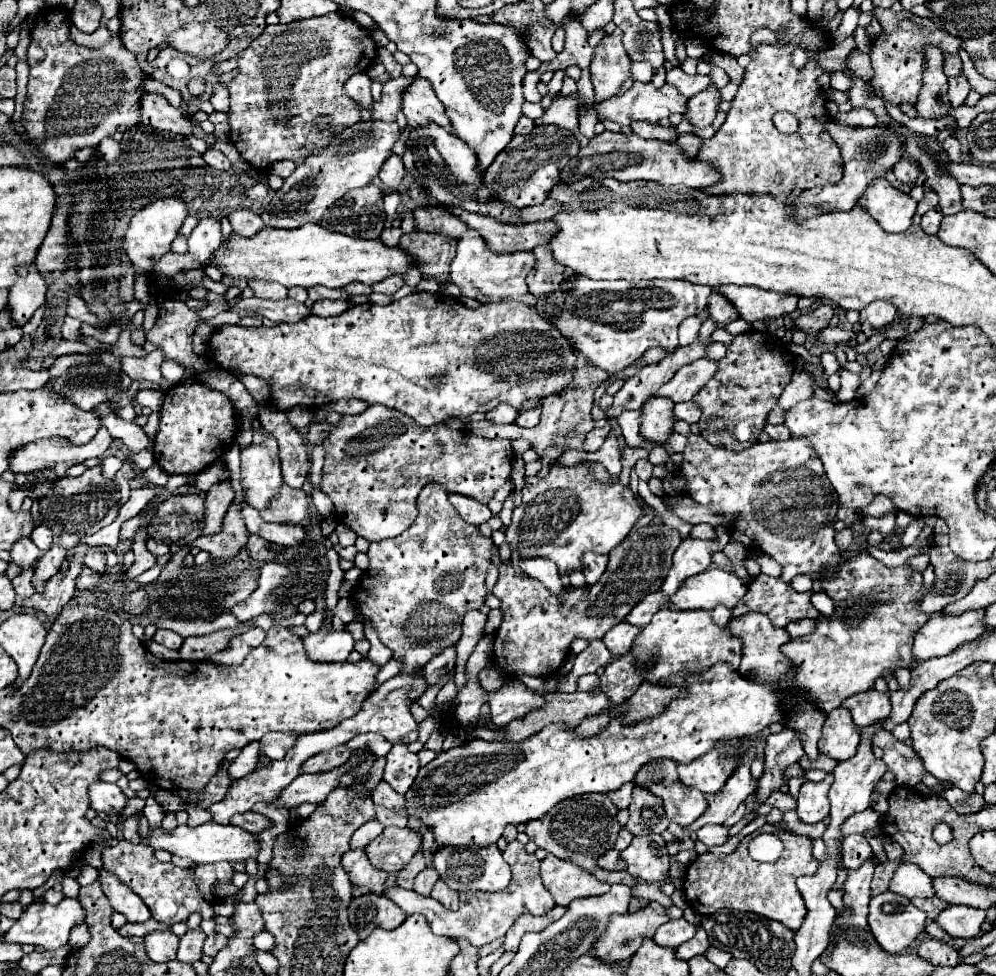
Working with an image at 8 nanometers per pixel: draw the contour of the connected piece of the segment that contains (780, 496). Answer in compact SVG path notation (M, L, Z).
M691 433L687 439L689 443L683 451L683 461L679 465L679 475L683 475L687 483L685 495L717 515L729 513L733 523L725 525L725 529L731 541L771 555L783 567L781 579L785 583L791 583L795 575L821 577L839 565L835 541L825 541L825 471L823 463L817 459L817 455L813 455L809 443L797 443L795 439L787 439L783 443L767 441L753 443L743 451L731 451L727 447L711 445L695 433Z

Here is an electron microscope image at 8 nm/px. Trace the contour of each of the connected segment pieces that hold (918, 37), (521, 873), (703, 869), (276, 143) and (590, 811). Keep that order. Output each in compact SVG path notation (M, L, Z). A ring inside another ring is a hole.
M873 7L873 11L871 11L871 13L873 13L873 17L875 17L875 19L877 19L877 21L879 21L879 25L881 25L881 29L883 29L883 31L881 31L881 35L877 35L877 37L875 37L875 39L873 39L873 43L871 43L871 53L869 53L869 57L871 57L871 67L873 67L873 71L875 71L875 75L873 75L873 77L871 77L871 81L869 81L869 85L871 85L871 87L873 87L873 89L875 89L875 91L877 91L877 95L881 95L881 97L883 97L883 99L887 99L887 101L889 101L889 103L893 103L893 105L901 105L901 103L909 103L909 105L913 105L913 103L915 103L915 101L917 101L917 95L919 95L919 91L921 91L921 87L923 87L923 73L925 73L925 49L923 49L923 47L927 47L927 45L935 45L935 47L939 47L939 49L941 49L941 53L947 53L947 55L959 55L959 53L961 53L961 51L963 51L963 47L961 47L961 43L963 43L963 41L961 41L961 39L959 39L959 37L953 37L953 35L949 35L949 33L947 33L947 31L943 31L943 29L937 29L937 27L935 27L935 29L933 29L933 21L931 21L931 19L929 19L929 17L917 17L917 15L913 15L913 13L911 13L911 11L901 11L901 13L895 13L895 11L893 11L893 9L883 9L883 7ZM901 19L911 19L911 21L915 21L915 23L917 23L917 25L925 25L925 27L931 27L931 29L933 29L933 31L931 31L931 33L929 33L929 35L923 35L923 33L921 33L921 31L903 31L903 29L901 29L901 27L899 27L899 21L901 21Z
M517 839L511 841L507 845L507 849L503 851L503 857L511 865L511 871L513 871L513 879L511 879L509 887L505 887L503 891L495 891L495 893L485 893L485 891L459 893L459 909L457 911L445 909L433 897L421 897L419 893L407 891L407 889L401 889L401 887L391 887L387 891L387 897L391 901L395 901L407 915L413 915L413 913L425 915L429 919L431 931L435 935L465 939L475 947L487 945L491 941L501 939L521 915L525 915L525 913L543 915L549 909L553 909L553 905L555 905L551 893L545 889L545 885L539 877L539 859L533 853L527 853L523 843L519 843Z
M787 831L775 833L783 845L785 851L775 863L759 863L749 857L747 843L749 839L743 839L739 847L725 855L715 857L713 853L699 855L687 869L685 879L685 895L691 903L691 907L701 915L711 915L719 909L735 909L735 911L751 911L757 915L763 915L767 919L775 919L789 929L797 931L801 927L807 909L801 893L795 887L795 879L801 875L815 875L817 861L811 855L811 841L805 837L791 835Z
M339 13L299 19L287 25L267 25L253 45L249 45L235 59L239 75L227 85L231 93L229 141L251 167L271 167L281 159L301 163L309 151L325 147L333 135L339 135L345 127L361 119L355 101L345 91L345 83L351 75L367 71L371 57L377 57L377 45L371 39L371 31L357 25L351 17Z
M589 793L589 795L581 795L581 797L573 797L573 799L565 799L557 803L541 819L529 821L525 833L529 835L531 841L535 841L541 849L547 849L555 857L591 871L601 881L605 879L611 881L615 879L613 875L619 877L619 873L609 873L597 867L597 859L605 855L605 851L613 849L619 829L621 825L617 821L617 807L611 803L611 799L605 793Z

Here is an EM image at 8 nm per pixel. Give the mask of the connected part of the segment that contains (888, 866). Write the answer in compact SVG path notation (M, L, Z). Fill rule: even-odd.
M887 861L881 869L875 869L875 875L871 881L871 895L877 895L877 893L883 893L889 889L889 879L893 877L895 867L897 867L897 863Z

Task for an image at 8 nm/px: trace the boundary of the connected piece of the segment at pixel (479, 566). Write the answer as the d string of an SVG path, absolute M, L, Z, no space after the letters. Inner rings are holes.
M427 485L417 499L419 515L413 525L393 539L383 539L369 545L369 569L353 591L351 603L355 611L365 617L377 631L383 645L393 651L393 659L401 661L401 673L413 673L423 667L433 655L439 655L445 647L453 647L461 639L461 627L465 613L481 609L487 597L485 577L491 565L493 541L483 537L477 527L465 523L455 507L447 499L447 491L441 485Z

